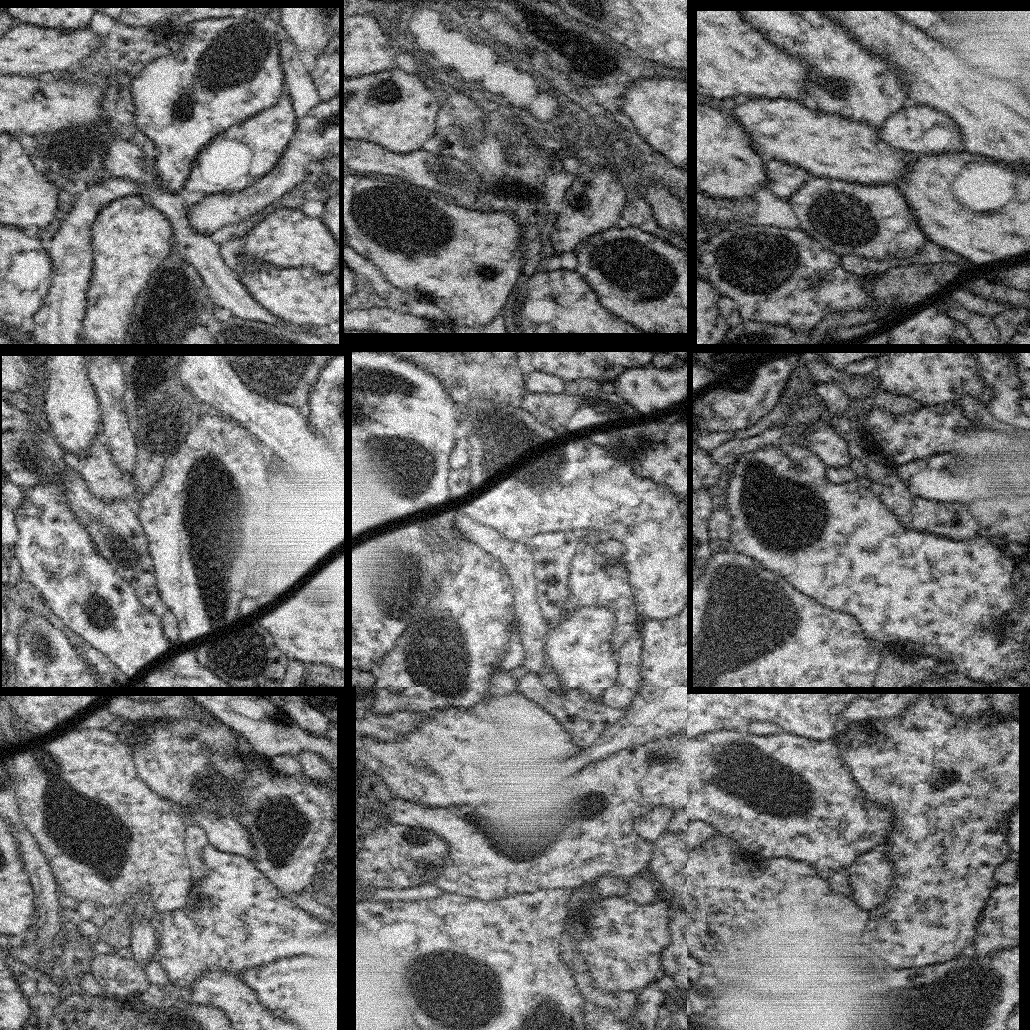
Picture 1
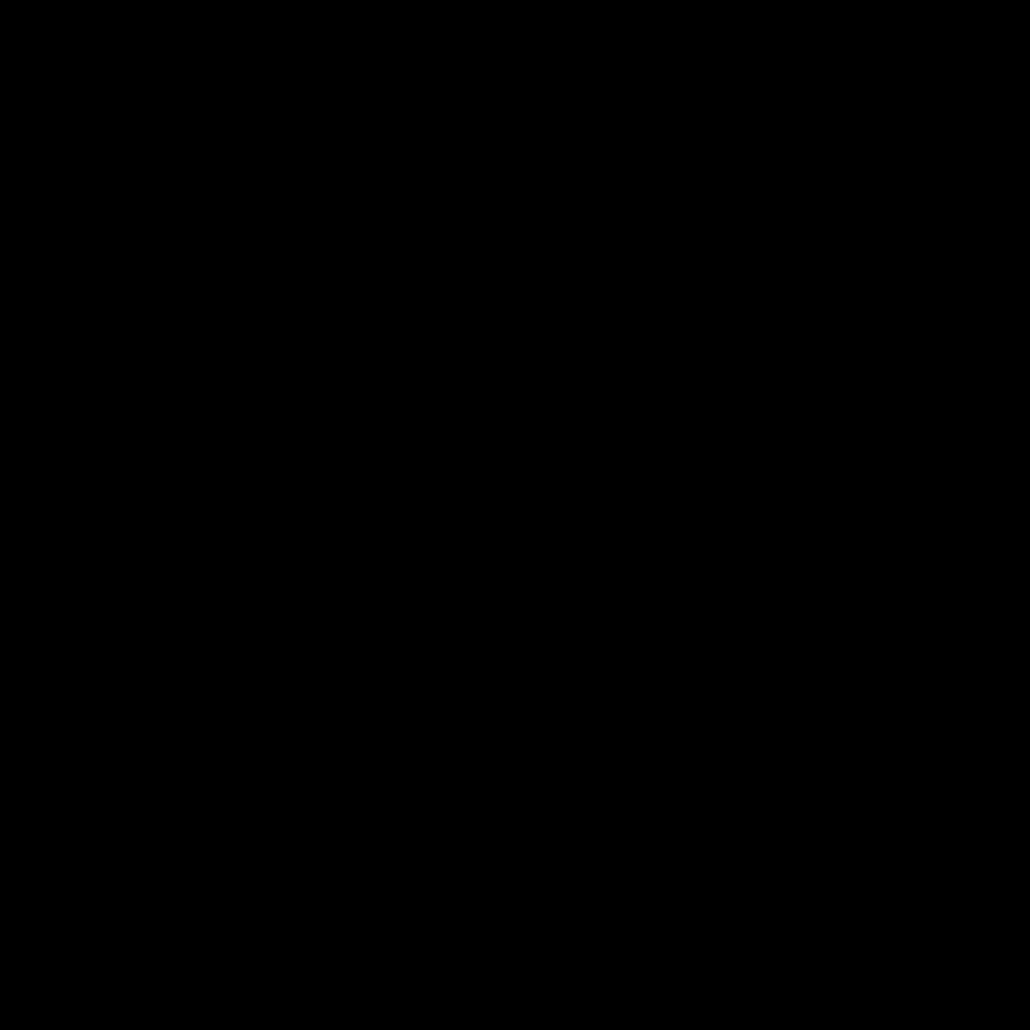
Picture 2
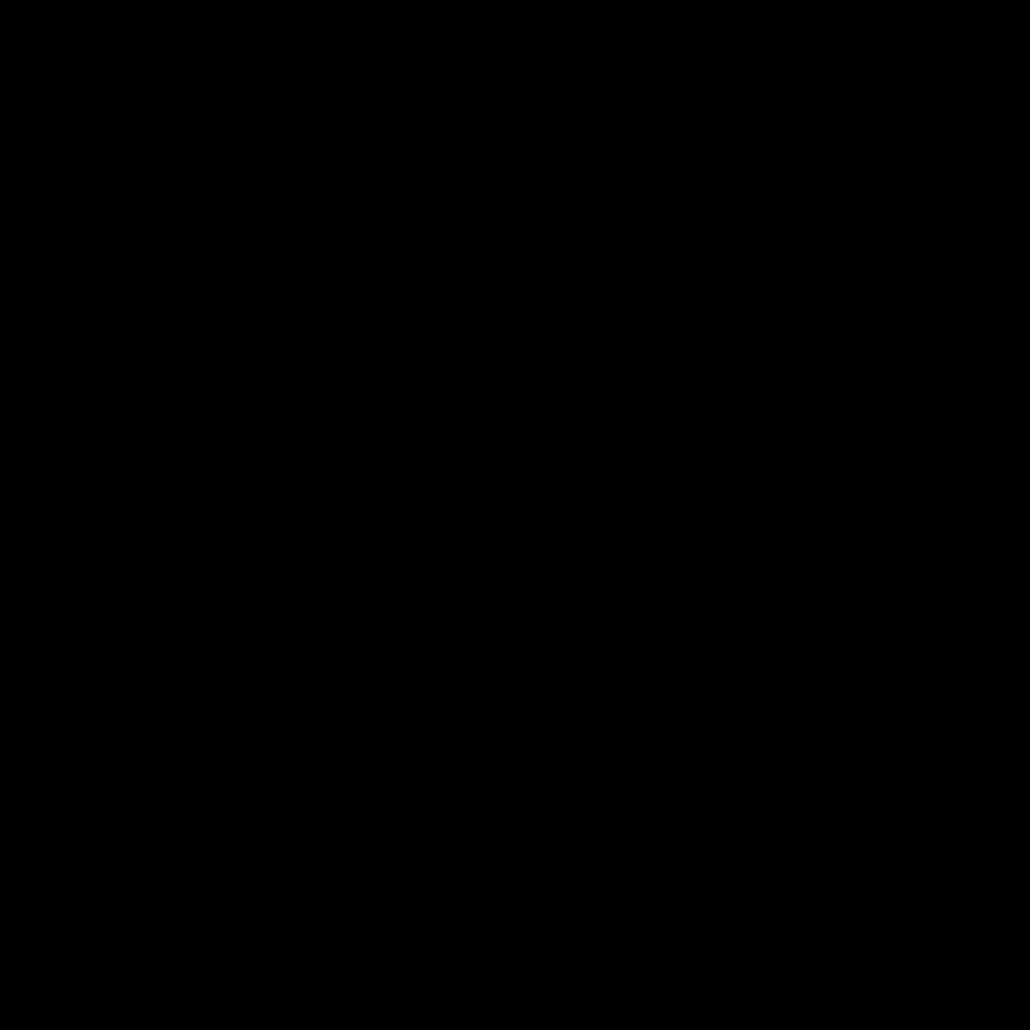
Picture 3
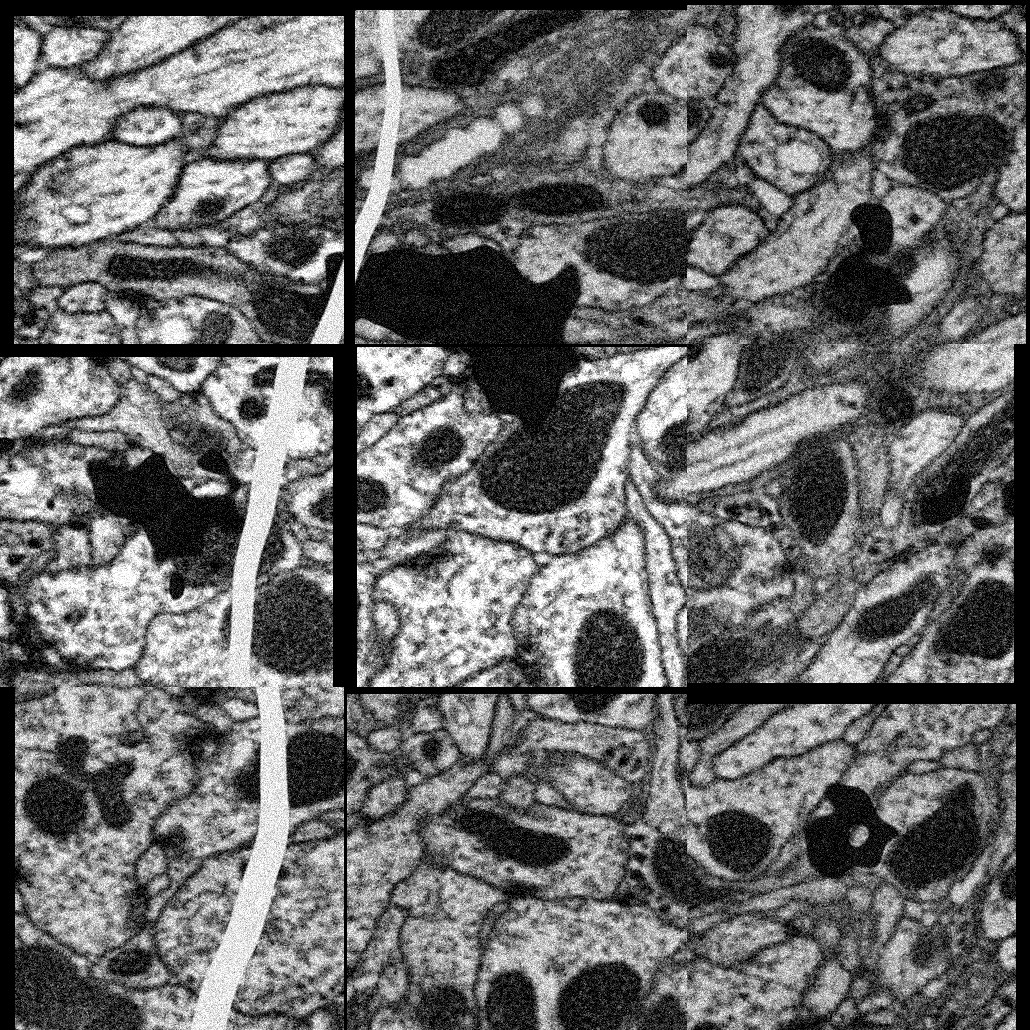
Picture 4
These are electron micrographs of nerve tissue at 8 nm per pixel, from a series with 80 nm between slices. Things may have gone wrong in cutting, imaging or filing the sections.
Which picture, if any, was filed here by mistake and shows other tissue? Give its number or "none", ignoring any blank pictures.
none

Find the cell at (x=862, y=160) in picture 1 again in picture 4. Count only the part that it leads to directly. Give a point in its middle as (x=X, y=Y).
(x=269, y=127)

